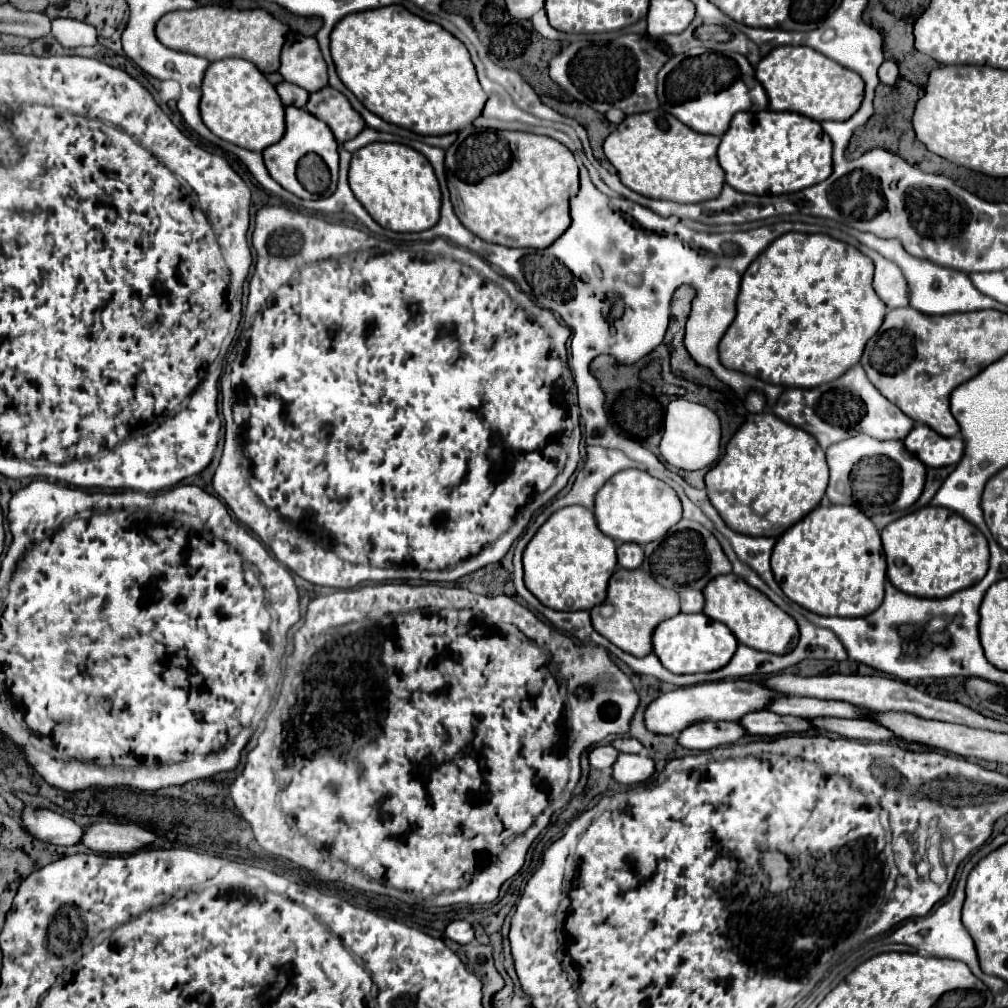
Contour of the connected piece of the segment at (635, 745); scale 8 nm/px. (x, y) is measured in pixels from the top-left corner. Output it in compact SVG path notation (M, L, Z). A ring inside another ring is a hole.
M619 737L619 739L611 741L611 745L613 745L615 749L619 749L621 753L639 753L641 747L643 747L643 745L641 745L637 739L633 739L633 737Z

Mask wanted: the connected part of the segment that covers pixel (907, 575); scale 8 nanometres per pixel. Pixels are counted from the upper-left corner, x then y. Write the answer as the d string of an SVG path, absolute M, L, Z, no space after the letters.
M923 507L895 519L881 531L887 557L887 579L899 591L915 597L941 599L981 581L989 567L989 545L985 535L945 507Z

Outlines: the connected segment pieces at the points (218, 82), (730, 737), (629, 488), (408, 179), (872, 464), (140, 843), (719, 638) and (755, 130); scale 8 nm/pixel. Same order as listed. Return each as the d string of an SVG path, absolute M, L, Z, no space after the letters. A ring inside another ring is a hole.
M221 59L207 67L203 79L201 117L211 133L251 151L263 151L285 133L285 109L275 87L265 75L245 59Z
M707 721L707 723L693 723L679 733L679 745L693 749L693 751L709 751L719 745L735 743L743 737L745 731L739 723L727 721Z
M625 469L613 475L595 497L597 527L615 541L645 545L653 539L665 537L665 533L679 519L681 519L681 501L677 493L667 483L651 477L647 471Z
M369 143L353 153L349 185L359 203L385 229L399 233L425 231L437 223L441 191L431 163L419 151L401 143Z
M855 435L833 443L825 455L831 473L827 485L829 501L837 505L853 505L867 517L907 509L923 491L925 465L905 449L903 441L877 441L867 435Z
M91 823L83 829L81 845L97 853L133 853L157 837L143 829L141 825L125 823Z
M679 613L673 619L665 619L663 623L659 623L653 633L653 653L659 657L661 665L671 673L703 673L721 669L731 661L735 649L737 639L729 631L729 627L709 619L703 613Z
M759 111L759 113L737 113L731 119L727 133L719 145L719 163L725 171L725 183L741 193L755 193L755 191L771 191L771 193L757 193L757 195L779 195L779 193L793 193L805 187L817 185L825 181L833 171L831 159L831 139L825 135L821 125L809 117L799 113L781 113L781 111Z

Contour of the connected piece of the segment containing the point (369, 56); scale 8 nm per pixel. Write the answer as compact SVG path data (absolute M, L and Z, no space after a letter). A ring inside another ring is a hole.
M403 5L345 15L331 33L331 55L339 79L371 113L419 135L447 135L459 131L463 125L473 123L485 105L485 91L477 81L467 47L441 25L409 13Z

